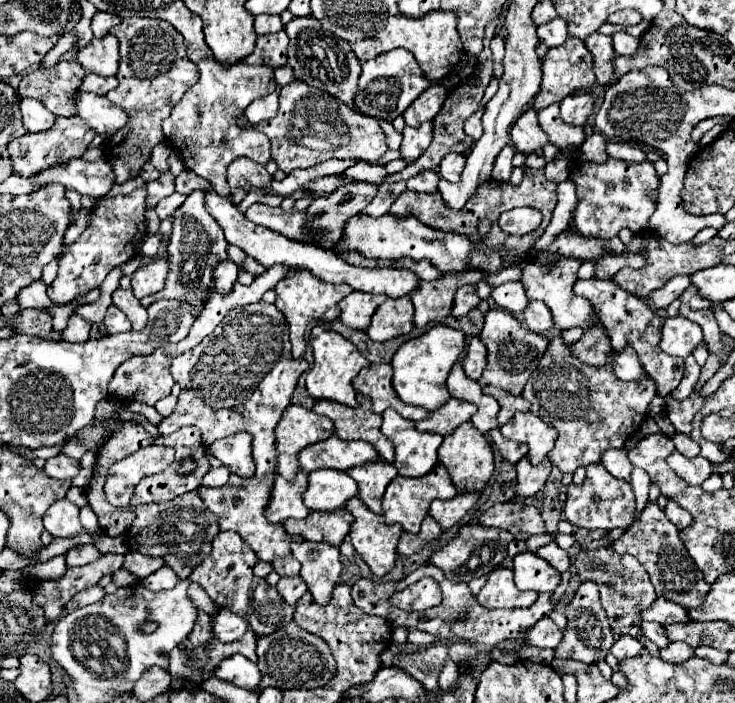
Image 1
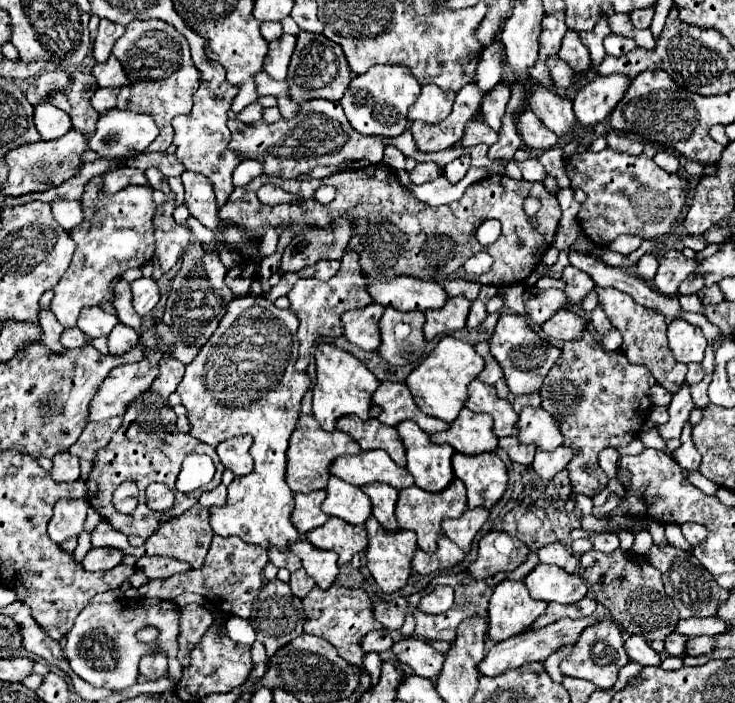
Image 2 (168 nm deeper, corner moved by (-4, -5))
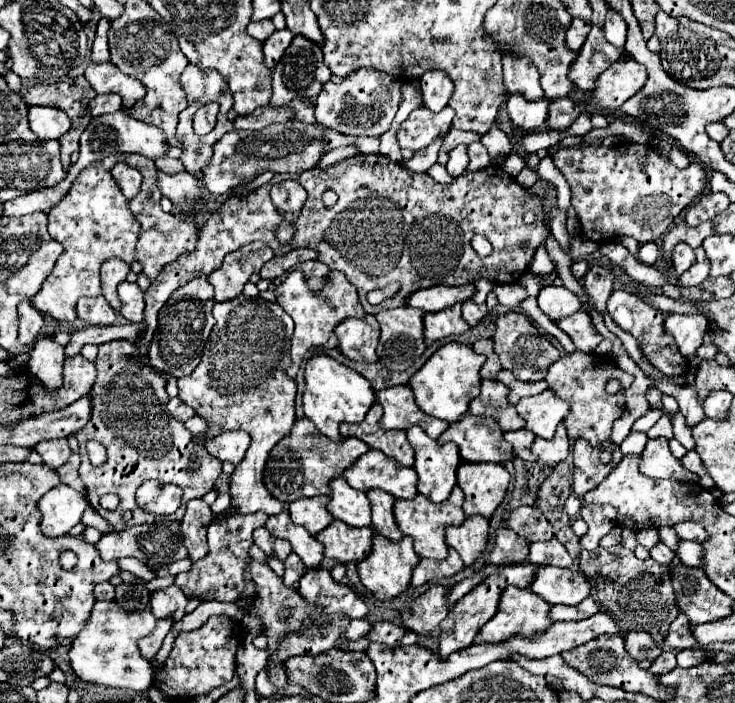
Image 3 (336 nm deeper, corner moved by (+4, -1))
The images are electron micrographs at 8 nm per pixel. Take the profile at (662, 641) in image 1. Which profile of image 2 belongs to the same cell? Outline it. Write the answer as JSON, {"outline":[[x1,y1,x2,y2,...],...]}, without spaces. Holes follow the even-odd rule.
{"outline":[[671,633,671,635,667,635,667,639,665,639,665,651,667,651,669,655,681,657,681,655,683,655,683,643,685,643,685,641,687,641,685,635]]}

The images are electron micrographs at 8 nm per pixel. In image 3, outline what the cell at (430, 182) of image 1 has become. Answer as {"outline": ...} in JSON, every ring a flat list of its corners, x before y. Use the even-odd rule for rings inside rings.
{"outline":[[439,135,439,139,435,139,429,147,417,151,417,153,413,155,413,159,403,161,403,165,405,165,409,171,413,171,413,173,427,173,427,169,437,163,437,151,439,151,439,147,441,147,441,141,443,141,443,135]]}

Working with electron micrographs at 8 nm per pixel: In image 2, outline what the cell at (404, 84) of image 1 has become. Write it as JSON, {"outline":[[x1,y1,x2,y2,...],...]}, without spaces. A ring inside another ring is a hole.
{"outline":[[375,65,367,73,353,77,347,95,339,101,355,131,363,135,397,137,407,125,407,111,417,101,421,85,405,65]]}

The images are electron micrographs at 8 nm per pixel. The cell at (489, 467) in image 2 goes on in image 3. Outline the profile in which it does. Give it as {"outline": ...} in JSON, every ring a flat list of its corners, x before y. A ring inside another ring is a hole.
{"outline":[[461,463,457,483,465,493,465,515,491,519,509,485,509,471,499,463]]}

